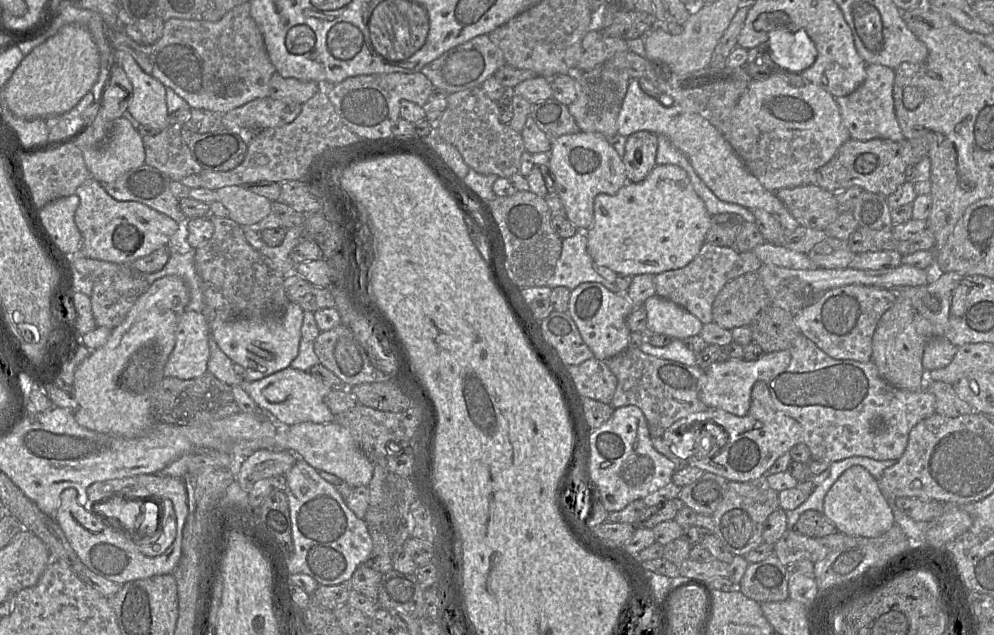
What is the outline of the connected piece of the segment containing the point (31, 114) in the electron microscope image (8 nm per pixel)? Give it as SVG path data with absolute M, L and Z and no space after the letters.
M67 24L24 57L4 86L6 105L22 119L62 115L91 91L99 70L99 51L88 29L78 24Z

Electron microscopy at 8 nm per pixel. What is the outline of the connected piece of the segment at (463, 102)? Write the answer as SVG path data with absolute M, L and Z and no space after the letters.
M481 87L449 94L447 107L434 124L436 135L457 148L465 163L476 172L505 178L519 173L525 151L522 135L500 121L498 103L488 98Z

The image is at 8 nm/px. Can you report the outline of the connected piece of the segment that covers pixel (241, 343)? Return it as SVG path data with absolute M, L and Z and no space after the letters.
M289 302L283 312L243 316L234 320L212 319L210 335L219 348L245 369L245 379L256 381L290 367L298 355L302 338L304 310L297 302Z

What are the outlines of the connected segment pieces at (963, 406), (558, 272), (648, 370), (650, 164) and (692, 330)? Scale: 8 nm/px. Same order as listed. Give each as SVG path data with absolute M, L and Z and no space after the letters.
M925 382L924 388L935 397L935 412L939 415L955 418L972 413L973 408L961 400L953 385L944 382Z
M578 230L572 237L562 239L561 255L547 286L551 289L564 286L573 290L584 282L598 282L615 294L626 292L600 276L592 264L593 260L587 251L587 230Z
M629 342L626 350L605 362L617 379L610 405L614 409L628 405L641 409L652 438L662 437L676 421L708 409L699 399L699 392L705 385L705 374L697 366L648 355L639 348L629 348Z
M638 131L627 137L622 161L629 182L644 180L656 166L658 137L649 131Z
M654 295L643 304L647 312L647 332L684 340L701 333L704 324L674 302Z

